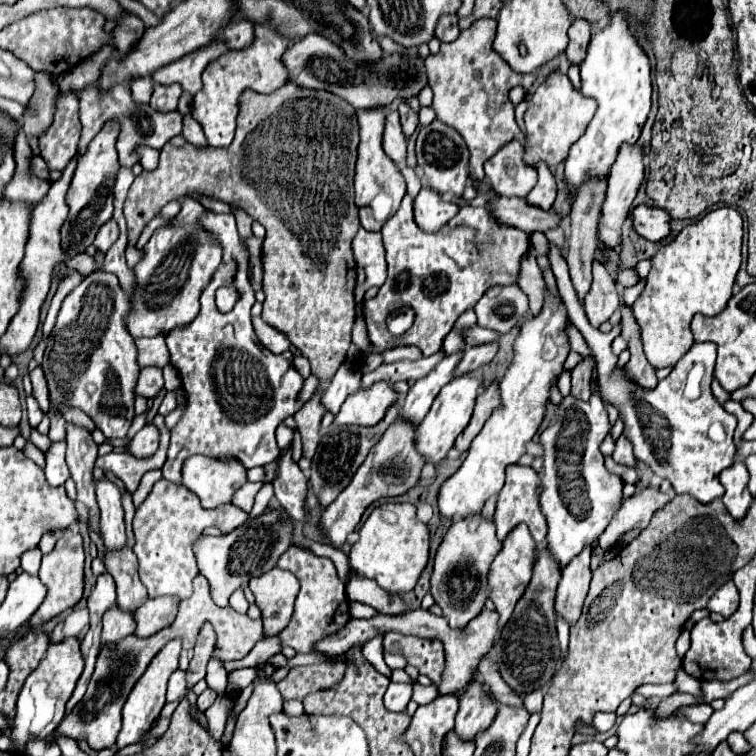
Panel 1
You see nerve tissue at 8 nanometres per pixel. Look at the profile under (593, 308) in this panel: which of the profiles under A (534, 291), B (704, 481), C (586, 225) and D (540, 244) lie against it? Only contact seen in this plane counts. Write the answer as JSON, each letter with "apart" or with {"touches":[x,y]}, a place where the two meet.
{"A":"apart","B":{"touches":[586,317]},"C":{"touches":[591,280]},"D":"apart"}

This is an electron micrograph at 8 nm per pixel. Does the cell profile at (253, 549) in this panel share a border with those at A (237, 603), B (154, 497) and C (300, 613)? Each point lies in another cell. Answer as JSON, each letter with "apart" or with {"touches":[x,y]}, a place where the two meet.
{"A":{"touches":[232,593]},"B":{"touches":[194,553]},"C":{"touches":[281,554]}}

